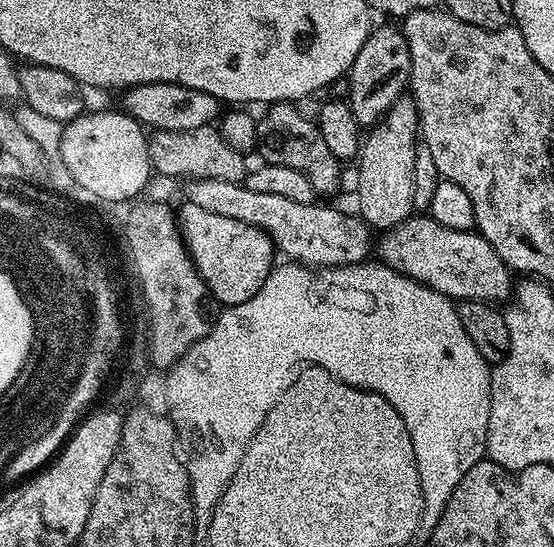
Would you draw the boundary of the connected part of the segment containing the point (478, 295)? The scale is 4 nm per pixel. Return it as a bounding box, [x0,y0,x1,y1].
[378,216,514,304]

